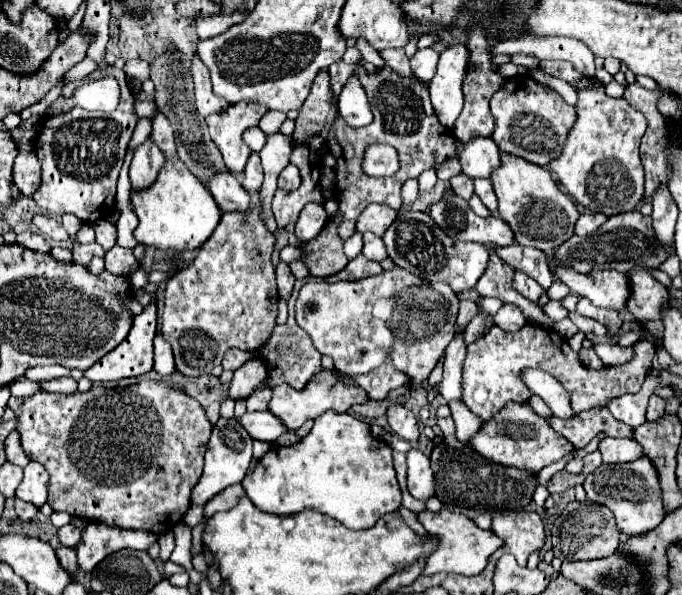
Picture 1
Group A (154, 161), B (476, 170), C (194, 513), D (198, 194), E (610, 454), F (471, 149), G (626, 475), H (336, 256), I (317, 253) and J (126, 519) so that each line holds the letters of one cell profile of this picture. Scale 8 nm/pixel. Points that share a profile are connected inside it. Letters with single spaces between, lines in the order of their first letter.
A
B F
C
D
E
G
H I
J

